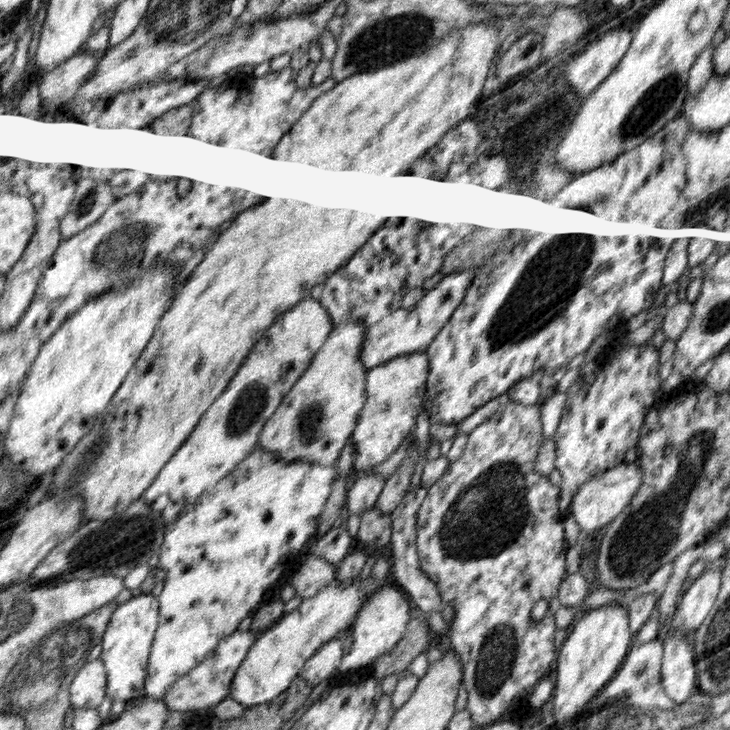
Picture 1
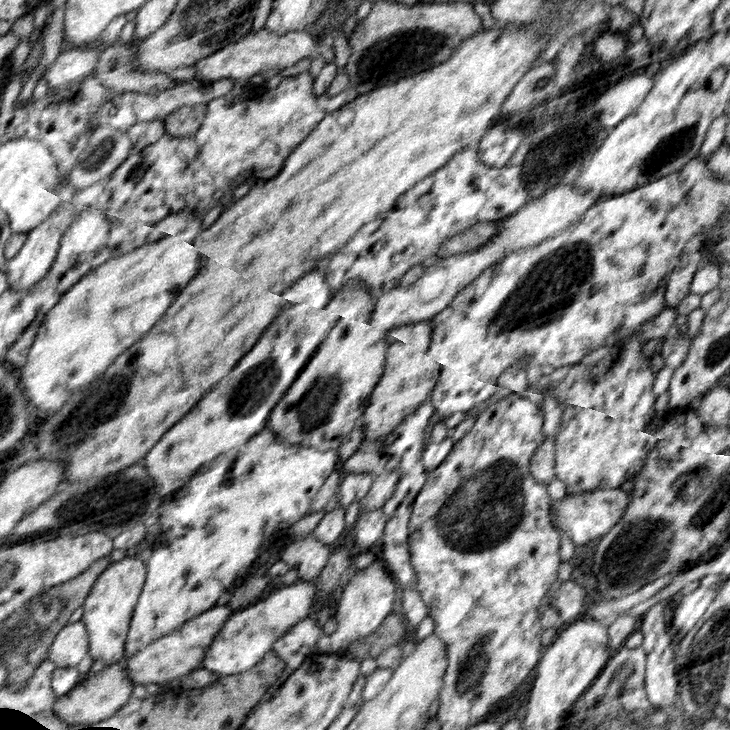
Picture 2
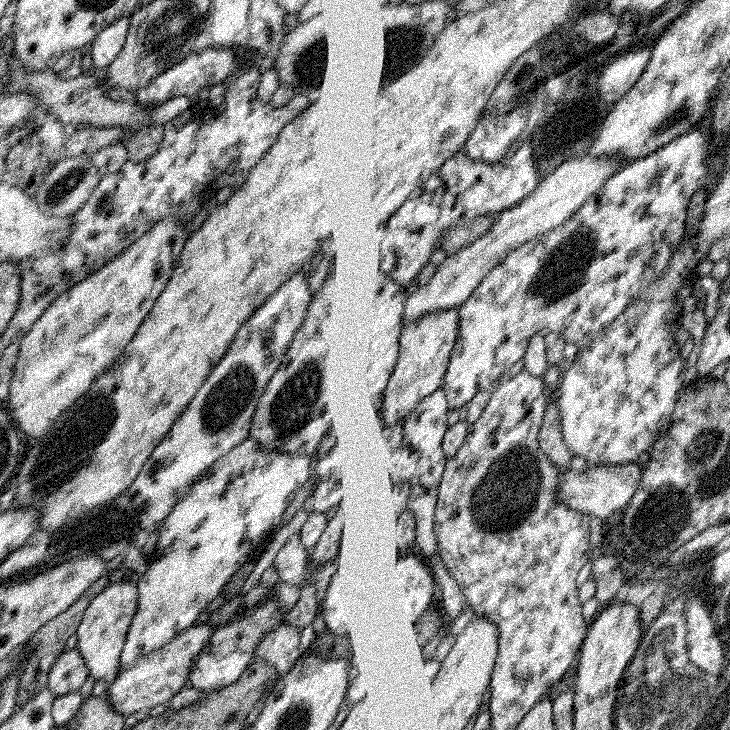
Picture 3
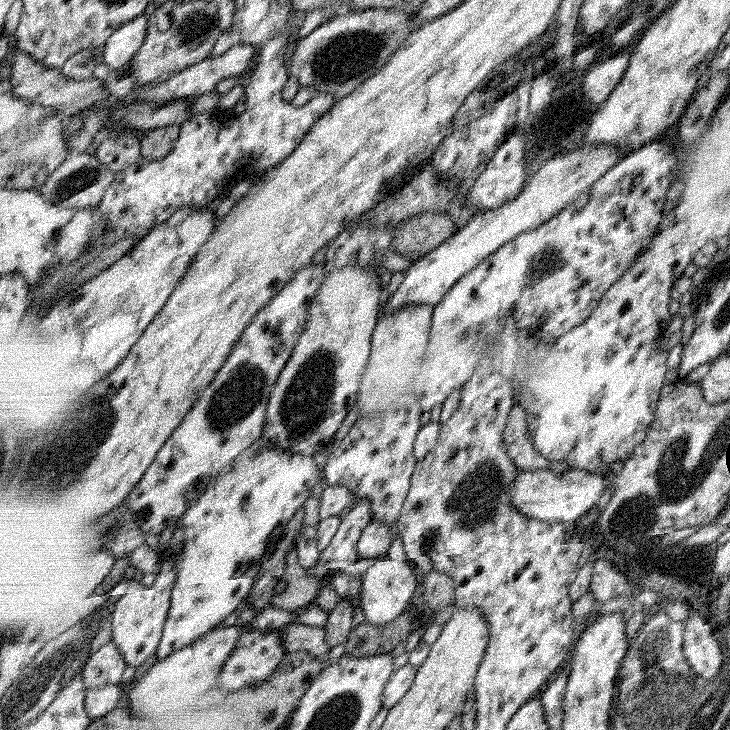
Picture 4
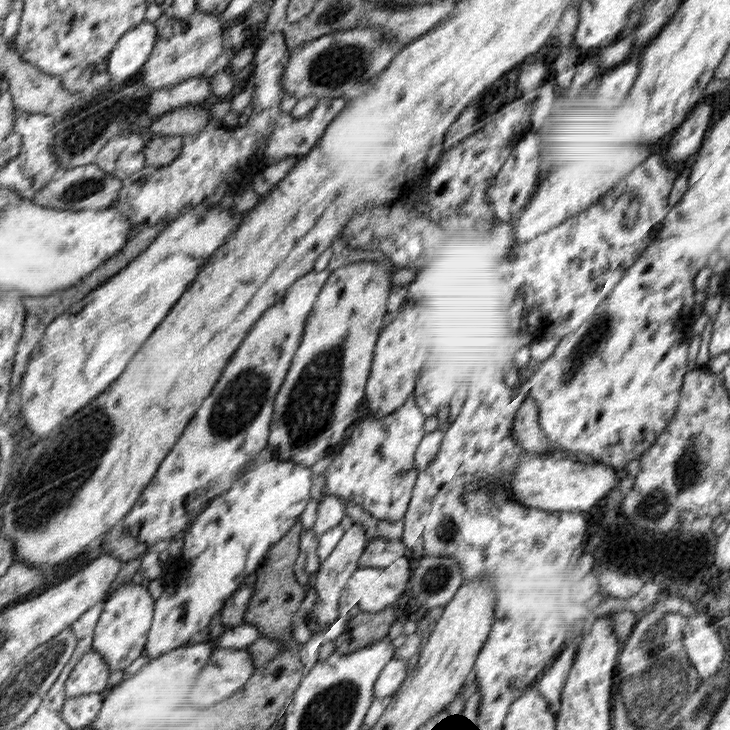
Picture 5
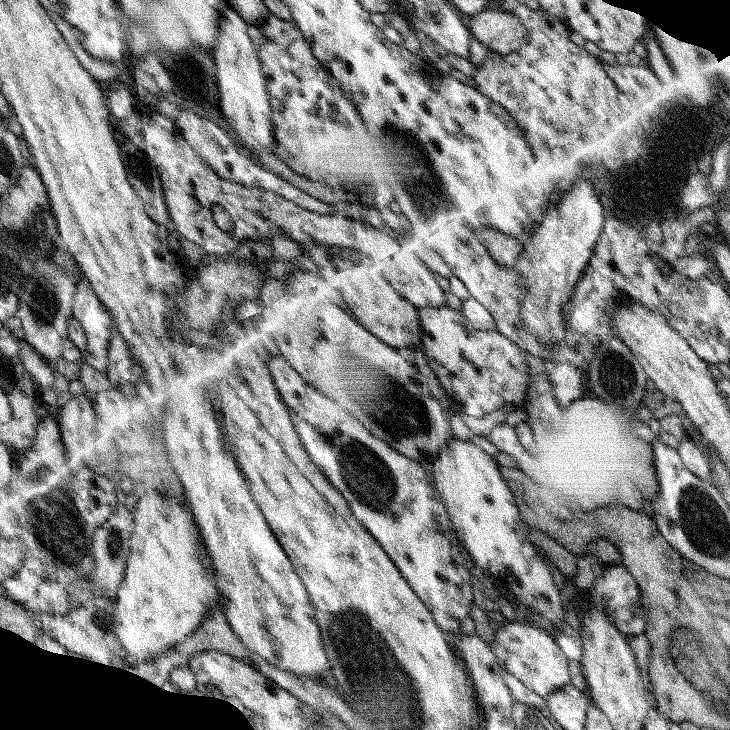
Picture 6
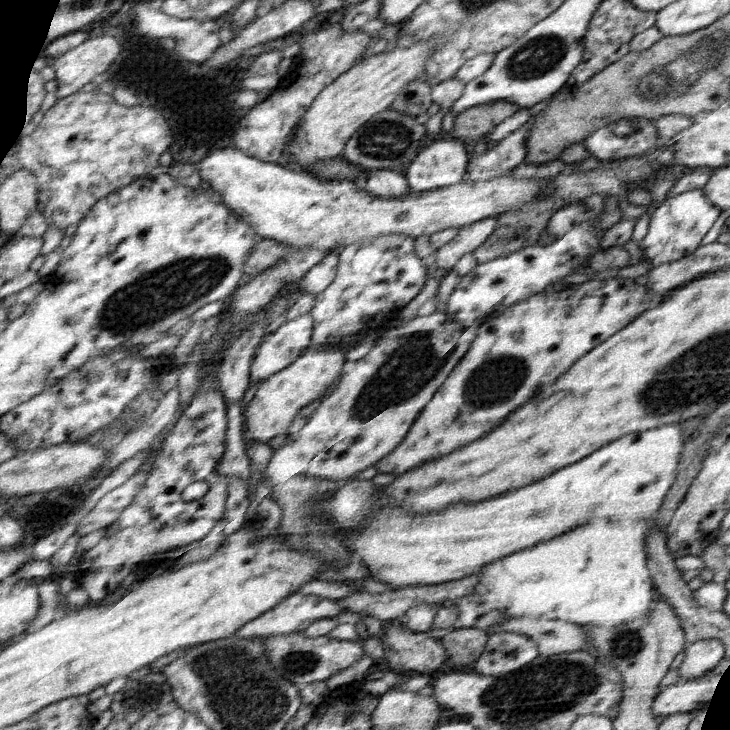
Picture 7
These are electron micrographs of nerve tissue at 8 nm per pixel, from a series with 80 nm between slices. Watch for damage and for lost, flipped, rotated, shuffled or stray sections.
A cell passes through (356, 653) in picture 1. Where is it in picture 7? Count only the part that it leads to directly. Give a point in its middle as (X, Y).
(442, 164)

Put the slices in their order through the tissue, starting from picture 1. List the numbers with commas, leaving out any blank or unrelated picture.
1, 2, 3, 4, 5, 6, 7

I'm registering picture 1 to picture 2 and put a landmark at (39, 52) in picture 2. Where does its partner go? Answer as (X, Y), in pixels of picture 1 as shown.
(20, 68)

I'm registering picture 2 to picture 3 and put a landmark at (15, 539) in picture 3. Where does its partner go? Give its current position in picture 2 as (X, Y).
(23, 505)

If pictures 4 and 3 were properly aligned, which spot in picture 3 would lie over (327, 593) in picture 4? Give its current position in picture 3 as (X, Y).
(287, 597)

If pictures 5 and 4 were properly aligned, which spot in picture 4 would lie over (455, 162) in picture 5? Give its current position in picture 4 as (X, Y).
(452, 153)

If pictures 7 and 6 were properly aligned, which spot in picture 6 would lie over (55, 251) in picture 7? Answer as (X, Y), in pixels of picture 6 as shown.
(458, 70)

